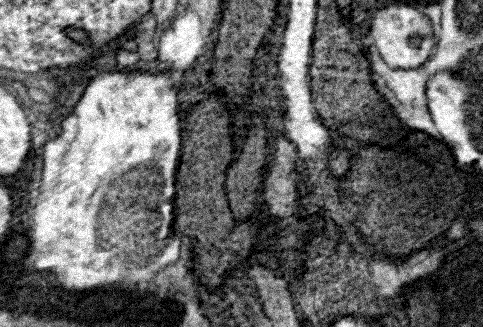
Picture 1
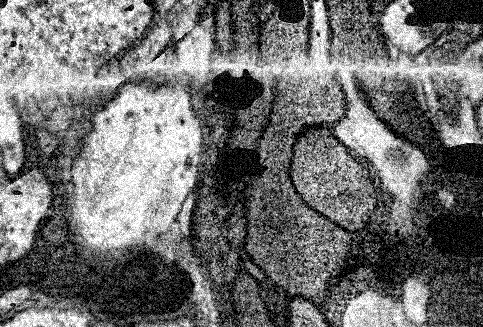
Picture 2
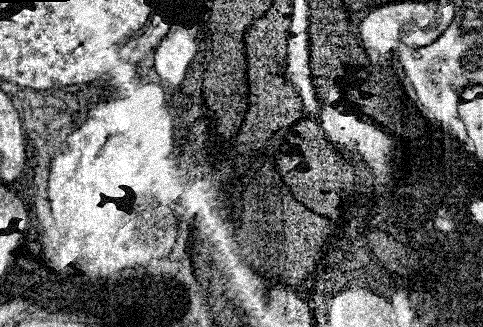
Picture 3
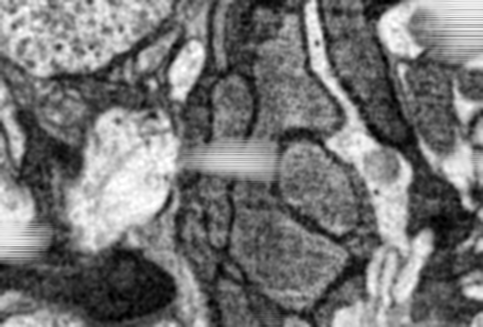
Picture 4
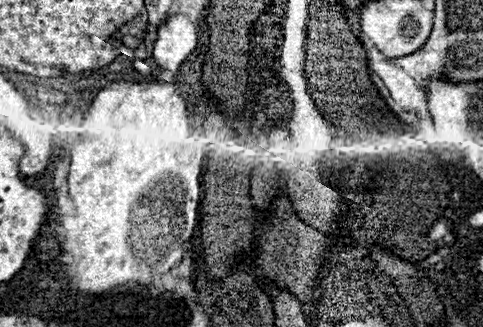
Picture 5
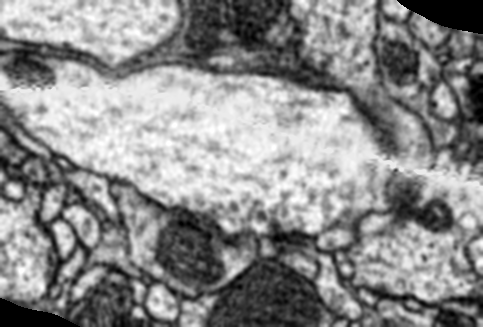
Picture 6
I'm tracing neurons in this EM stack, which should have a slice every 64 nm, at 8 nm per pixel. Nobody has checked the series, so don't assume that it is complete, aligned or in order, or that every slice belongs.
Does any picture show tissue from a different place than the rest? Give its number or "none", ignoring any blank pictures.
6

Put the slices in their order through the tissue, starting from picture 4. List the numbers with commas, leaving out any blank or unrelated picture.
4, 2, 3, 5, 1

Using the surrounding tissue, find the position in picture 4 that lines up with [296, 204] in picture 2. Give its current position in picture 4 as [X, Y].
[280, 212]

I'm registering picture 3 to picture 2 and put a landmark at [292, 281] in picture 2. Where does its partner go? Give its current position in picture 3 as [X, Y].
[282, 275]

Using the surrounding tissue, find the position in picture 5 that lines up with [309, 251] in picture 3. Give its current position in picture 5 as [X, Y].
[319, 271]

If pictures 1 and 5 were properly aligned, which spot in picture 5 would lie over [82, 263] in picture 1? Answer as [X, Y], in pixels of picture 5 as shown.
[88, 272]

